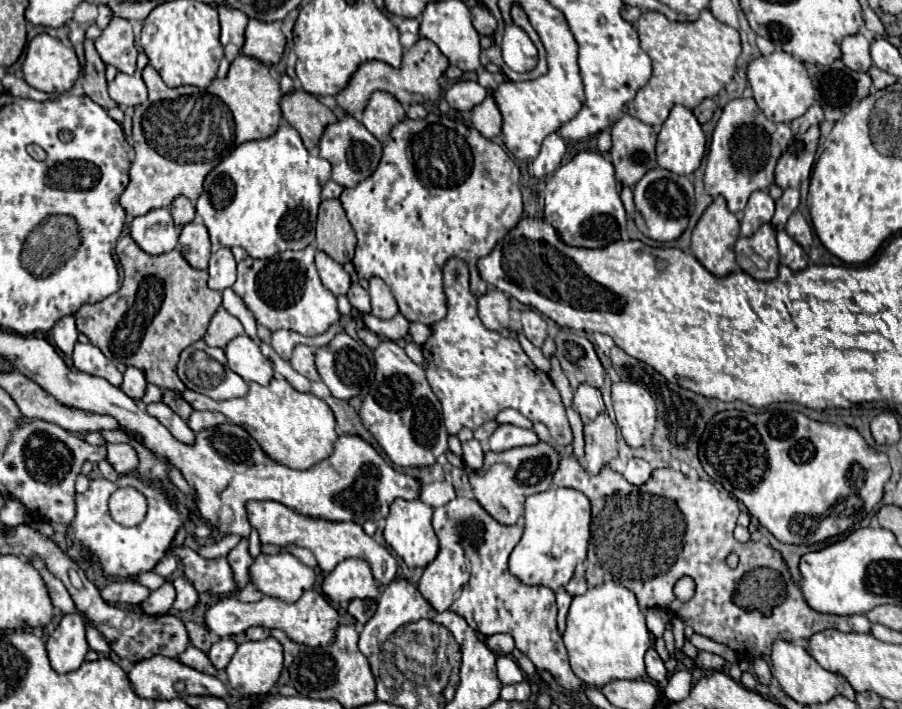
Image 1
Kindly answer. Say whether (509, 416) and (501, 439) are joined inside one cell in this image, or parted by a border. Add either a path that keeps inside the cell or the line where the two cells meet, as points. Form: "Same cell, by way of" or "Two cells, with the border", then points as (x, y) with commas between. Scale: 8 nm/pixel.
Two cells, with the border (499, 425), (513, 424), (519, 426), (520, 428), (533, 429)

